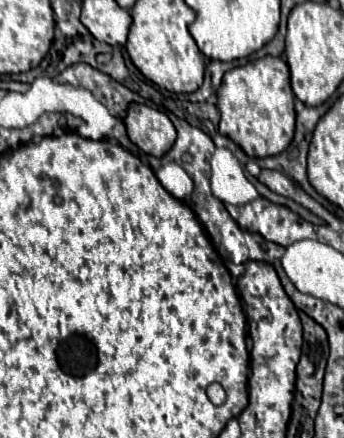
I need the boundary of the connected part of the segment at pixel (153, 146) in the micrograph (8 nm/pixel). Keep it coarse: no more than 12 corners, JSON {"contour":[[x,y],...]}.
{"contour":[[131,103],[123,121],[129,139],[163,157],[177,139],[159,109]]}

